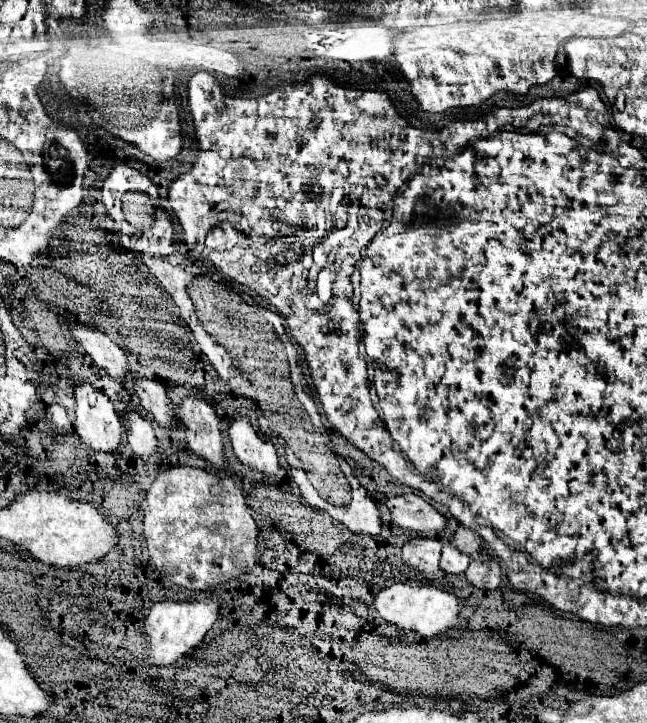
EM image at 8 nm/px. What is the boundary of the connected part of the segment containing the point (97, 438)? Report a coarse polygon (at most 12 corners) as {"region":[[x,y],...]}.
{"region":[[92,383],[74,385],[82,443],[112,453],[122,423],[110,399]]}

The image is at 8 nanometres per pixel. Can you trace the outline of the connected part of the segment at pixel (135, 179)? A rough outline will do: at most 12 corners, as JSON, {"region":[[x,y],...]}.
{"region":[[115,162],[103,186],[158,197],[151,179],[126,162]]}

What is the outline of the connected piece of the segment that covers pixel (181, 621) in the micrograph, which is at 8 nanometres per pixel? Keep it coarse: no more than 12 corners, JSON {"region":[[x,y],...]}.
{"region":[[160,601],[144,625],[154,665],[210,631],[220,601]]}

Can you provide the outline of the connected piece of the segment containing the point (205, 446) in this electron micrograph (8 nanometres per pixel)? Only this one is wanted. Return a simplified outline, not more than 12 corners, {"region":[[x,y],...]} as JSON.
{"region":[[200,397],[174,415],[188,447],[222,469],[220,419]]}

